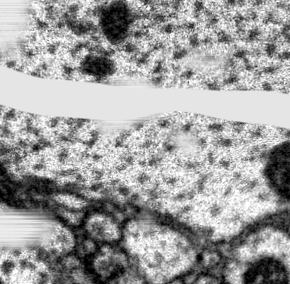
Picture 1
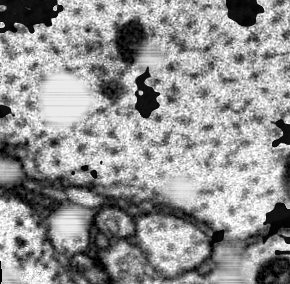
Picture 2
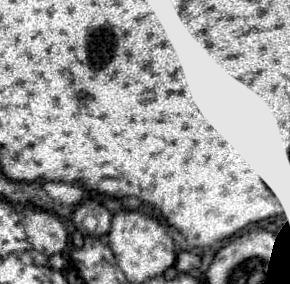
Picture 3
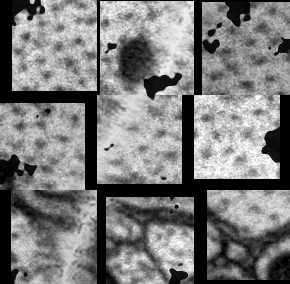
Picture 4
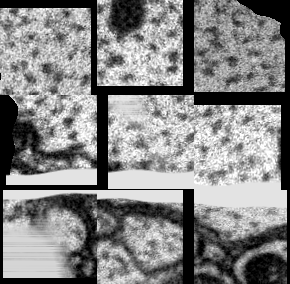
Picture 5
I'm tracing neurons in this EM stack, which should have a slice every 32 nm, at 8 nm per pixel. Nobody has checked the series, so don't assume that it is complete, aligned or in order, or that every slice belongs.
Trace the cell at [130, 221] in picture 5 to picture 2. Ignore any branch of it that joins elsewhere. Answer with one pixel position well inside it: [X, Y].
[172, 245]

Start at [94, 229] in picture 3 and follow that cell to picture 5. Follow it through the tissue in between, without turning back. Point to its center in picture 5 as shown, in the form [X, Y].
[99, 223]

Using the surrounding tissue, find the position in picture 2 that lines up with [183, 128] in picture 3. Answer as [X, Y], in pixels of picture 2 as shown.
[208, 129]

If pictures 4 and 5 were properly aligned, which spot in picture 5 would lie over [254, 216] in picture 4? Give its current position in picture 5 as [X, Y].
[234, 222]

